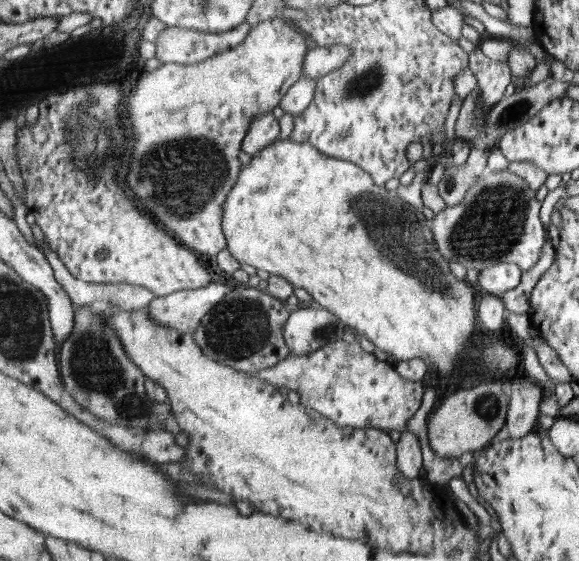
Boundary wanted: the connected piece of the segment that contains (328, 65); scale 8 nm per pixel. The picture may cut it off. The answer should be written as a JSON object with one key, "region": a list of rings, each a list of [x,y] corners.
{"region":[[[346,45],[332,47],[316,47],[306,56],[303,67],[303,79],[318,80],[341,67],[351,55],[352,51]]]}

